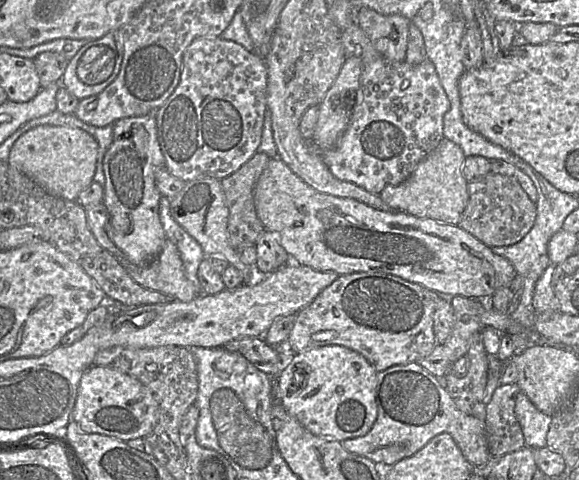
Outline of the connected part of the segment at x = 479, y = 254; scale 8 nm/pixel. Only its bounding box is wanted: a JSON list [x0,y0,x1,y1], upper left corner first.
[254,158,517,300]

